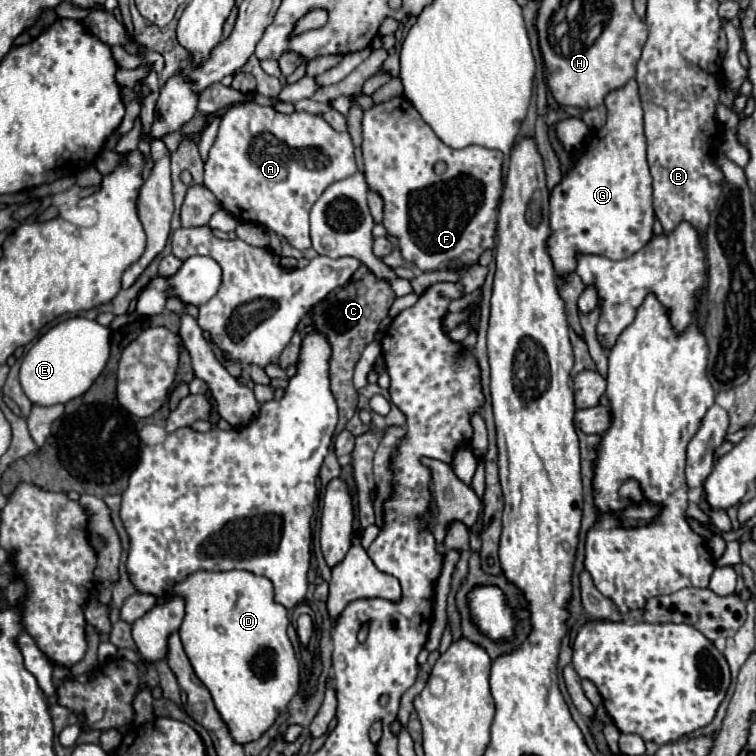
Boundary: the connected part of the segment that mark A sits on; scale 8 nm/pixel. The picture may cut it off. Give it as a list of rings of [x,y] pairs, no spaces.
[[[242,103],[242,105],[232,105],[222,123],[220,123],[220,129],[218,129],[218,137],[210,149],[210,155],[208,155],[208,161],[204,163],[204,185],[216,195],[216,199],[222,203],[222,207],[232,213],[238,221],[244,221],[244,223],[260,223],[264,225],[268,231],[274,231],[278,233],[280,237],[286,237],[290,241],[292,247],[296,249],[308,249],[310,247],[310,227],[308,227],[308,211],[312,207],[312,203],[316,203],[316,199],[324,193],[324,187],[332,185],[334,181],[340,181],[340,179],[346,179],[348,175],[354,175],[356,173],[356,163],[354,163],[354,145],[352,145],[352,139],[348,133],[338,133],[334,131],[320,115],[312,115],[312,113],[306,113],[306,111],[294,111],[292,115],[284,115],[280,111],[276,111],[274,107],[262,107],[258,103]]]

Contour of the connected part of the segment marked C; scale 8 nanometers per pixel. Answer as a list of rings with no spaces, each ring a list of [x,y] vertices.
[[[368,273],[362,281],[354,281],[348,287],[344,287],[342,291],[336,293],[336,297],[332,299],[324,299],[322,303],[318,303],[314,307],[314,319],[310,325],[306,325],[304,331],[296,333],[292,337],[292,341],[288,343],[288,347],[282,351],[280,355],[280,367],[286,369],[288,365],[294,365],[298,361],[298,351],[300,351],[300,343],[302,337],[306,333],[310,333],[314,327],[322,333],[326,333],[330,337],[332,343],[332,359],[330,359],[330,381],[332,381],[332,393],[336,397],[338,403],[338,411],[340,411],[340,421],[336,427],[336,433],[340,433],[344,429],[344,425],[352,419],[352,415],[356,413],[356,403],[358,403],[358,393],[352,385],[352,373],[354,373],[354,365],[360,359],[360,353],[364,351],[364,347],[374,339],[374,335],[378,333],[380,321],[388,315],[388,309],[392,305],[392,301],[396,299],[390,283],[386,279],[378,279],[374,273]]]

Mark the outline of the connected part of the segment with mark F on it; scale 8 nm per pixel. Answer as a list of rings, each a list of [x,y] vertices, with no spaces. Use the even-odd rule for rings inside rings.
[[[404,95],[392,97],[390,101],[366,109],[362,129],[366,183],[384,199],[384,227],[390,235],[396,235],[400,239],[398,249],[402,251],[402,257],[414,263],[420,271],[478,263],[478,257],[488,247],[494,247],[498,199],[502,193],[504,153],[480,145],[468,145],[464,149],[452,149],[444,145]],[[438,161],[446,163],[446,171],[442,175],[434,173],[434,165]]]

